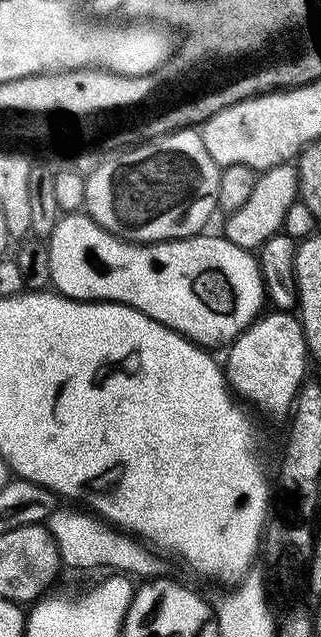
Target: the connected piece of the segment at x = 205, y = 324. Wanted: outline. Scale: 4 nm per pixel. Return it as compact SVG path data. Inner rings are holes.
M79 210L72 212L63 215L61 219L59 219L48 241L51 285L53 285L61 295L66 296L70 300L127 304L130 308L135 308L143 312L149 320L160 322L165 328L170 328L173 332L180 333L181 336L187 336L193 344L200 344L207 350L215 350L214 348L220 347L221 344L223 344L223 346L229 346L233 344L234 339L236 339L241 332L245 332L251 322L258 319L264 308L266 287L262 284L262 272L258 269L258 261L247 249L236 246L232 241L226 239L225 235L206 235L207 234L189 236L186 240L161 240L159 244L135 244L133 240L124 240L121 236L113 236L108 229L100 227L85 211Z

